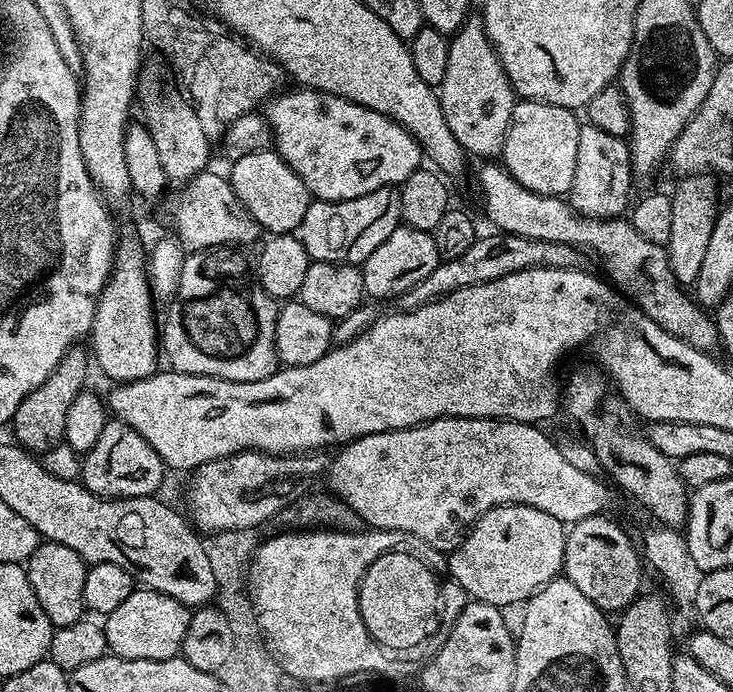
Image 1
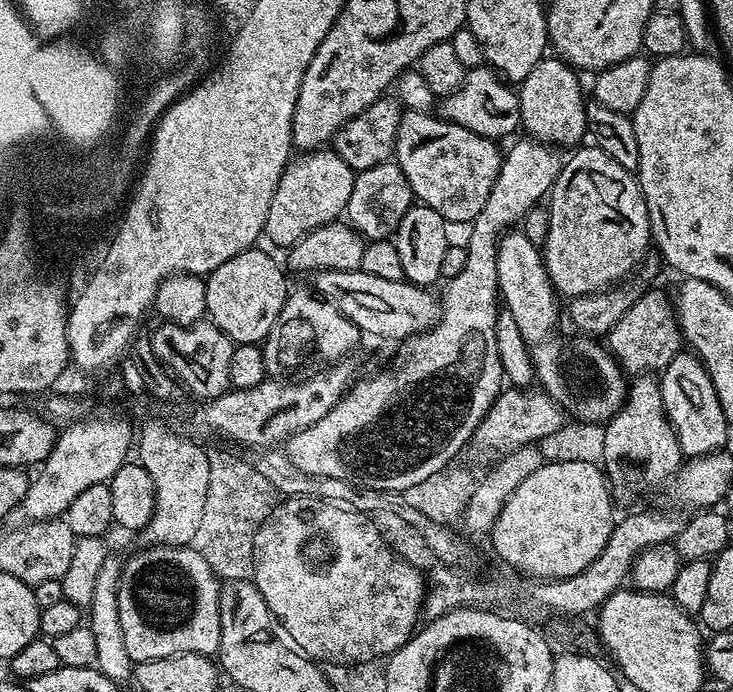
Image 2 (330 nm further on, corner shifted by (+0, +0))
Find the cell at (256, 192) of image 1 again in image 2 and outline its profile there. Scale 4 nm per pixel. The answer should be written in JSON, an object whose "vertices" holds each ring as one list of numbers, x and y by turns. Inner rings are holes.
{"vertices":[[313,150,289,159,278,182,278,190,274,190,274,198,270,198,270,210,266,214,263,230,266,240,268,236,270,243,277,244,281,250,287,250,318,226,337,223,347,210,356,175,350,166,346,166,346,162,342,162,340,155,331,150]]}

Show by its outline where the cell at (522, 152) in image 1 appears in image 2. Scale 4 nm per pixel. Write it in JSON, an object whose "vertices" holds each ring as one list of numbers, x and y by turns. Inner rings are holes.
{"vertices":[[545,58,536,63,524,80,519,81,520,128,528,131,525,133,529,137,539,138,561,149,571,149,583,141,580,139,585,139,588,131,588,110,584,100,586,88,580,85,576,76,579,76,577,69,571,64,559,58]]}

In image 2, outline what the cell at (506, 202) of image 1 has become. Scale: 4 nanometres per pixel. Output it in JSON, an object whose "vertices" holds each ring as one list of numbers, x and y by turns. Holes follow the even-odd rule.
{"vertices":[[405,111,400,117,394,161,405,175,406,182,412,188,412,195,419,203,430,206,430,210,438,210,438,214,449,225,467,225,476,219,476,215,486,206,486,198,490,198,490,190,498,178,498,170,502,152,497,141,488,140,485,136,474,134,439,115]]}

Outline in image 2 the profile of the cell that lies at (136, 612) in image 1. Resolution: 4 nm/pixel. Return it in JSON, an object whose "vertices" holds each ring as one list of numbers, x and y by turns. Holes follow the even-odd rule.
{"vertices":[[154,545,141,547,141,552,136,552,132,557,123,561,120,572,120,584,118,590,118,615,122,624,123,637,126,640,126,651,134,662,141,660,153,660,154,658,166,658,170,654,182,654,183,652,197,652,203,656,212,656,220,650,220,593,222,591,221,581,216,571,206,562,206,558,191,546,182,545]]}

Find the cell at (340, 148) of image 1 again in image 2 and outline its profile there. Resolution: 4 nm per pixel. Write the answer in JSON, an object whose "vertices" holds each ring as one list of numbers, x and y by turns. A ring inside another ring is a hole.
{"vertices":[[488,66,467,69,462,86,439,101,438,112,451,124,497,142,503,141,503,136,520,128,520,98,517,89]]}

